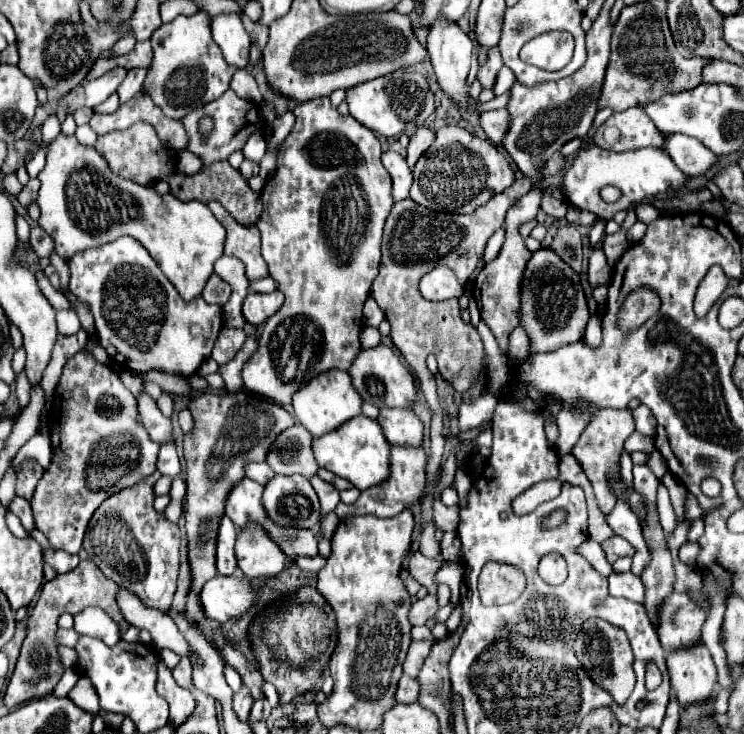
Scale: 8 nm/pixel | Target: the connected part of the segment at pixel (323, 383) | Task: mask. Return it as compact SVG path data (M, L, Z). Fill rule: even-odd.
M341 370L321 372L321 376L315 376L313 380L309 380L309 384L305 384L305 388L299 388L293 394L295 416L297 416L299 424L303 424L311 432L311 436L323 436L323 434L335 430L337 426L341 426L343 422L359 416L361 402L363 400L359 396L359 392L351 384L351 376Z

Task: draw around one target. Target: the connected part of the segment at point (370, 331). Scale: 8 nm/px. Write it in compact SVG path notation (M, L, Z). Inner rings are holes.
M363 326L361 328L361 344L363 348L369 348L369 346L377 346L381 340L381 334L375 326Z

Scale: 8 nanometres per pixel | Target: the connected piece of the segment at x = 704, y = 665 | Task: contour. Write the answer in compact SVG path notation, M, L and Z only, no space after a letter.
M705 644L669 654L667 670L681 706L703 702L717 692L717 670Z

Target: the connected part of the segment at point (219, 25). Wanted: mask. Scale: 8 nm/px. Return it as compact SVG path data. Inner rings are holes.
M217 14L211 18L213 40L223 50L223 56L229 64L245 68L249 62L249 34L245 32L239 14Z

